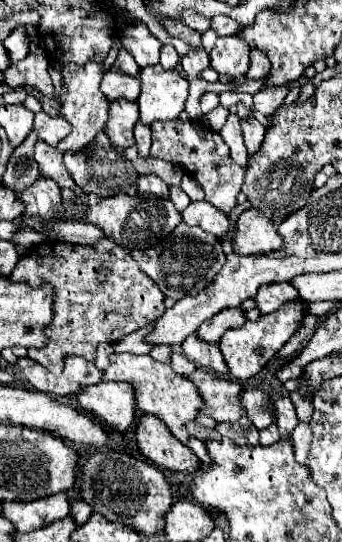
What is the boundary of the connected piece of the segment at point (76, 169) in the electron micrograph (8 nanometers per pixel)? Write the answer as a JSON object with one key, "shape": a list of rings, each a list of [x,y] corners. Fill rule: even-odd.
{"shape":[[[101,132],[97,136],[97,156],[95,156],[95,142],[91,146],[87,146],[83,152],[79,154],[65,154],[65,166],[71,174],[71,178],[75,180],[75,184],[85,192],[85,194],[97,194],[97,196],[115,196],[119,192],[125,194],[135,194],[137,192],[137,170],[133,168],[133,164],[125,158],[123,150],[115,148],[109,138]]]}

